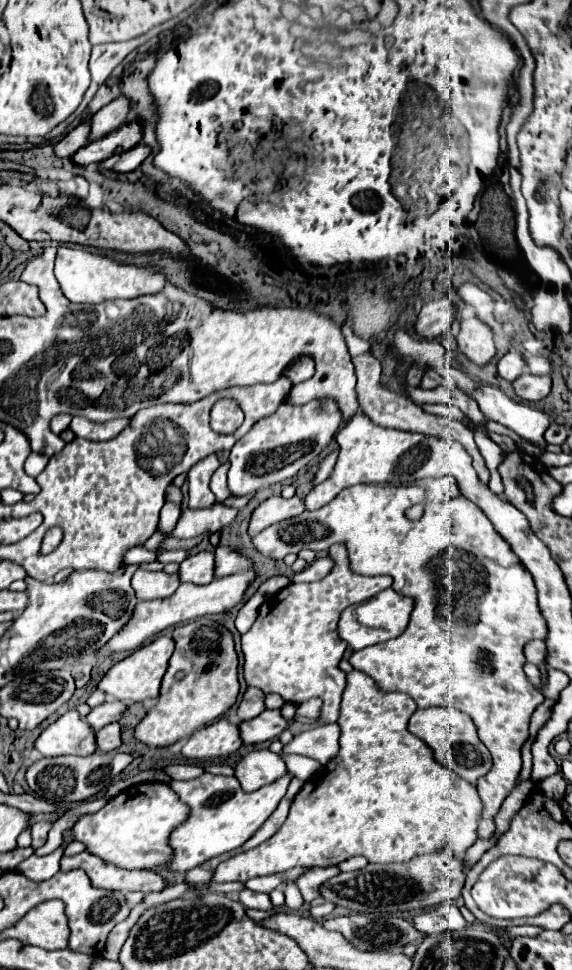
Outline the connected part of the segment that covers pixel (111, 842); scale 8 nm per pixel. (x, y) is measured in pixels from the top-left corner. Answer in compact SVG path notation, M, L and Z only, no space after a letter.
M144 782L136 784L116 798L108 800L108 804L94 812L82 816L74 830L76 840L86 844L86 850L128 870L152 870L168 862L168 832L184 820L188 814L188 806L180 802L180 798L172 792L172 788L164 782Z

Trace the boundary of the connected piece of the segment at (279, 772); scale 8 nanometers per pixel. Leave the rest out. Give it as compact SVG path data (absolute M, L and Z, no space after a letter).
M252 750L236 764L236 778L244 792L254 792L266 784L276 782L286 774L286 764L280 754L270 750Z

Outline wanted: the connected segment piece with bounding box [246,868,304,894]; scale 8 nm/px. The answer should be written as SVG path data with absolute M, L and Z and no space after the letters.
M292 868L288 872L282 872L282 874L272 874L272 876L262 876L262 878L252 878L246 882L246 886L250 890L256 890L256 892L266 892L270 894L274 888L278 888L282 882L288 882L288 880L294 880L296 876L300 876L304 872L304 868Z

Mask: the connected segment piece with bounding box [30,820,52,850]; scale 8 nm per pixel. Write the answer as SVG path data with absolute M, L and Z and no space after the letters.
M42 820L42 822L36 822L36 824L32 824L32 848L36 850L36 848L40 848L44 842L46 842L46 834L48 834L48 830L50 830L50 822L46 822L46 820Z

